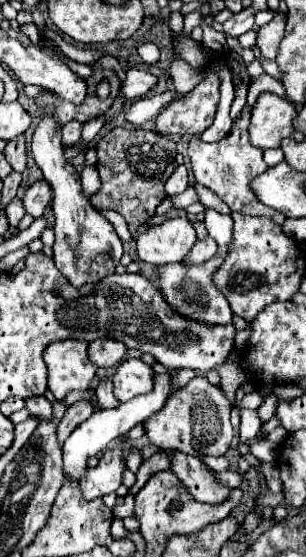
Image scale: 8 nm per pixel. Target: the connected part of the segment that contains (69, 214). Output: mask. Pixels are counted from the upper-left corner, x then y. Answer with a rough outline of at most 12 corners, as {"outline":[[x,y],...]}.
{"outline":[[45,114],[31,152],[53,188],[53,260],[81,288],[115,272],[123,244],[63,158]]}

